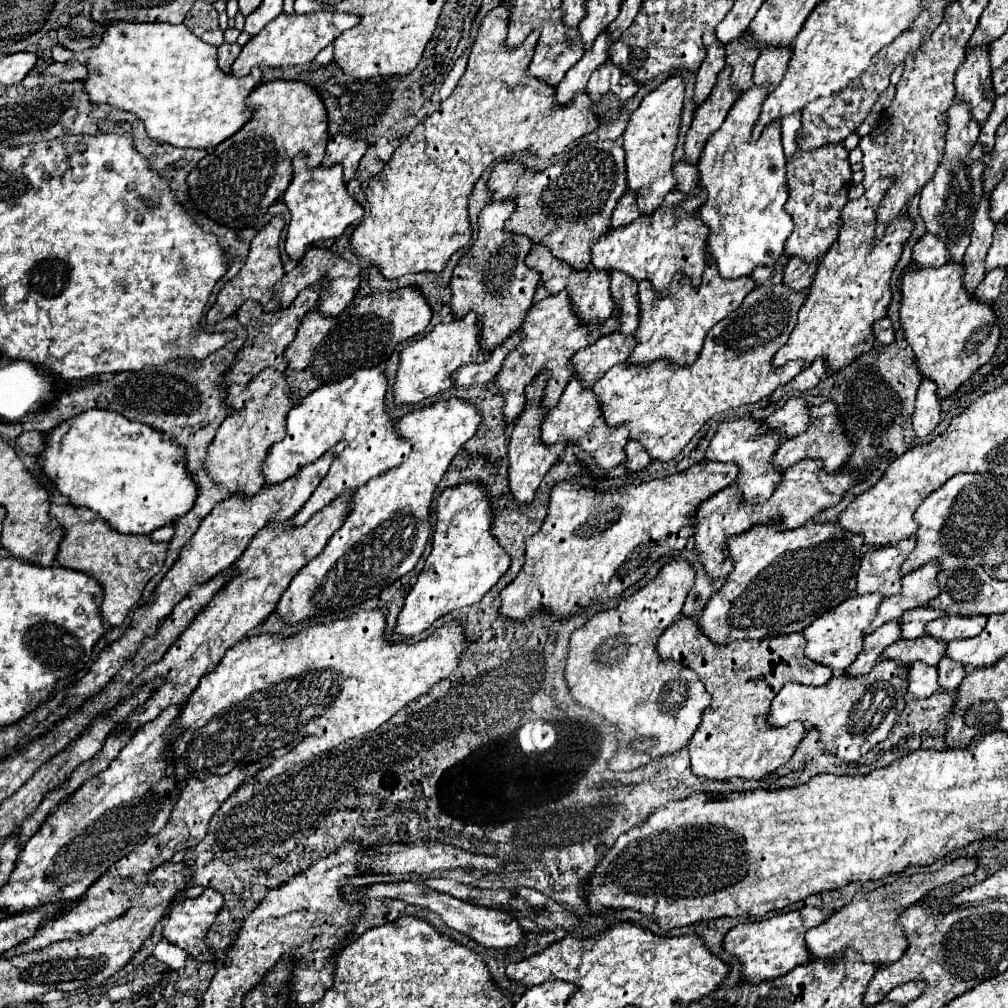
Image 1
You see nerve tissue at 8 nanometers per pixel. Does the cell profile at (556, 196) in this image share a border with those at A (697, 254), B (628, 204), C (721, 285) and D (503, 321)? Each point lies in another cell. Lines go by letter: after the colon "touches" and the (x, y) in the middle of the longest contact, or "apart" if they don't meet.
A: touches (592, 244)
B: touches (613, 210)
C: apart
D: touches (507, 219)

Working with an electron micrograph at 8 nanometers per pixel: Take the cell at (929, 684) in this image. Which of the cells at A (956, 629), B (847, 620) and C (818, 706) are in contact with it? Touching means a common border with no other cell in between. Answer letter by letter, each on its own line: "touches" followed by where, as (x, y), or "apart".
A: apart
B: apart
C: touches (906, 682)

